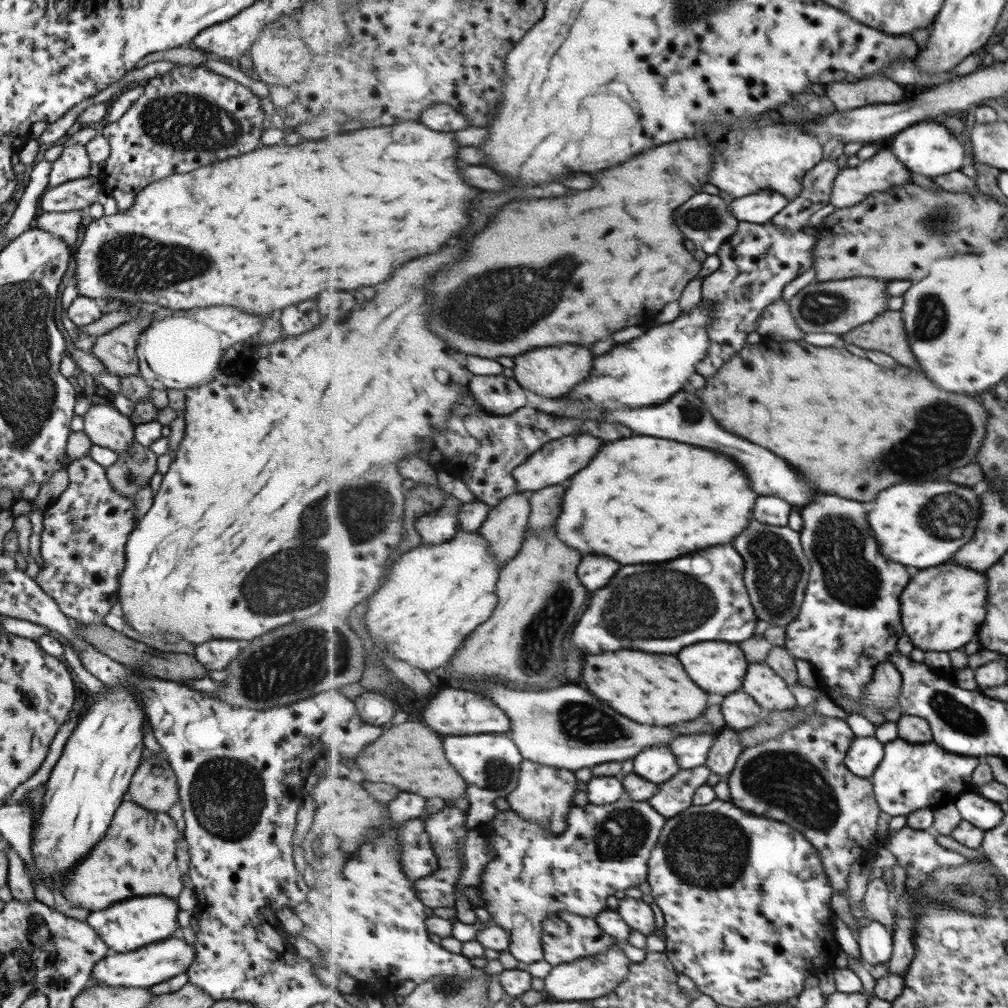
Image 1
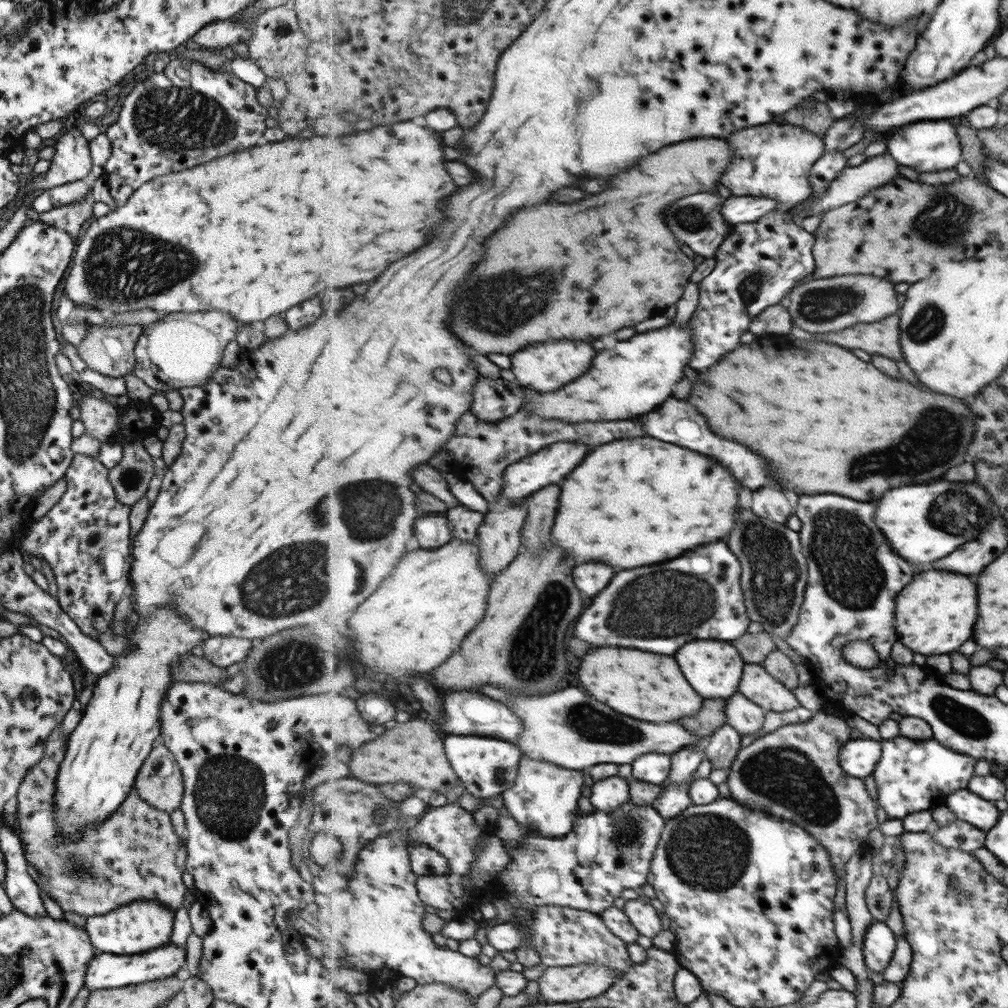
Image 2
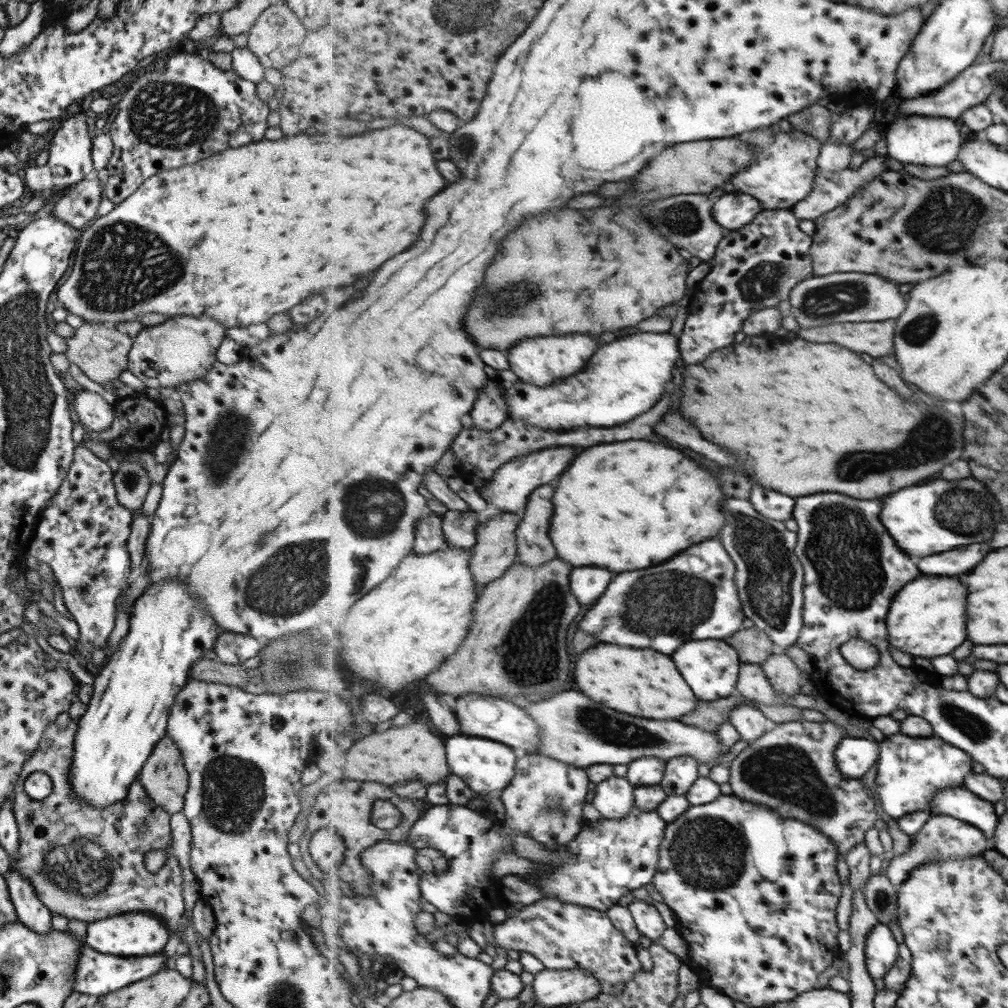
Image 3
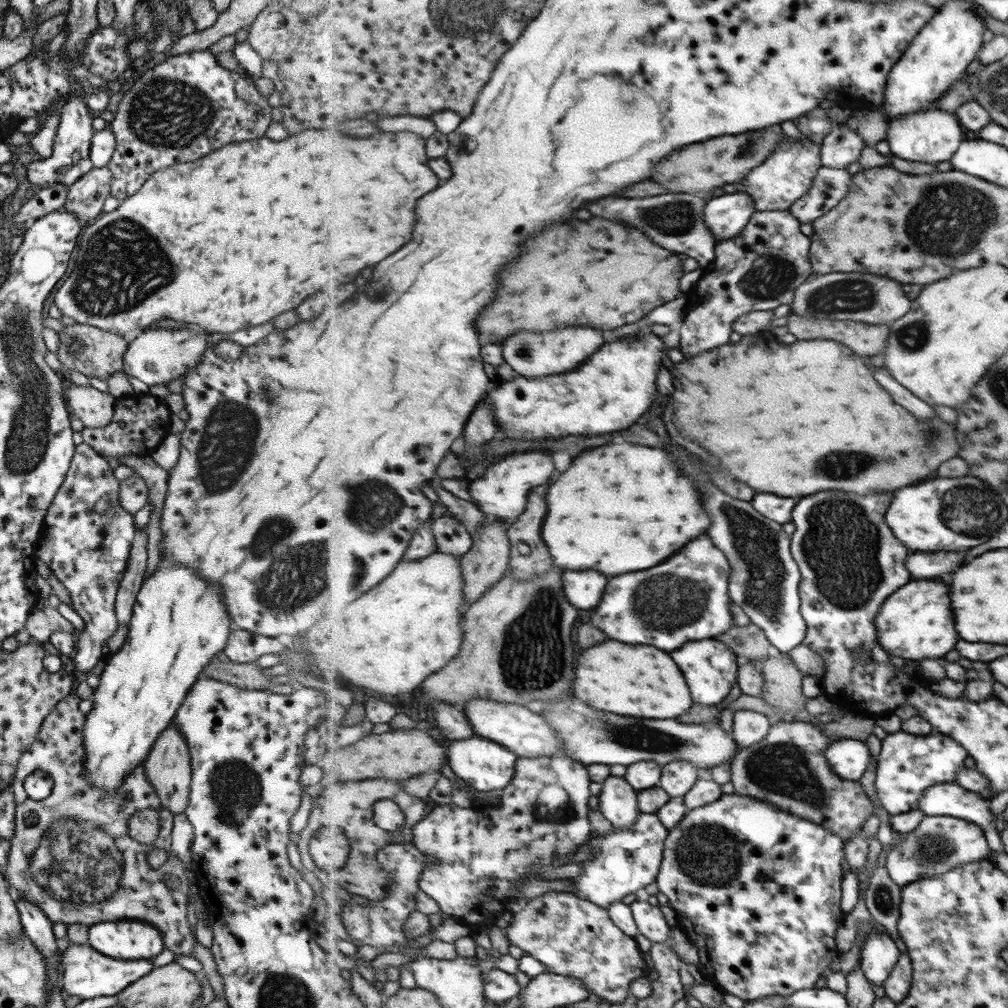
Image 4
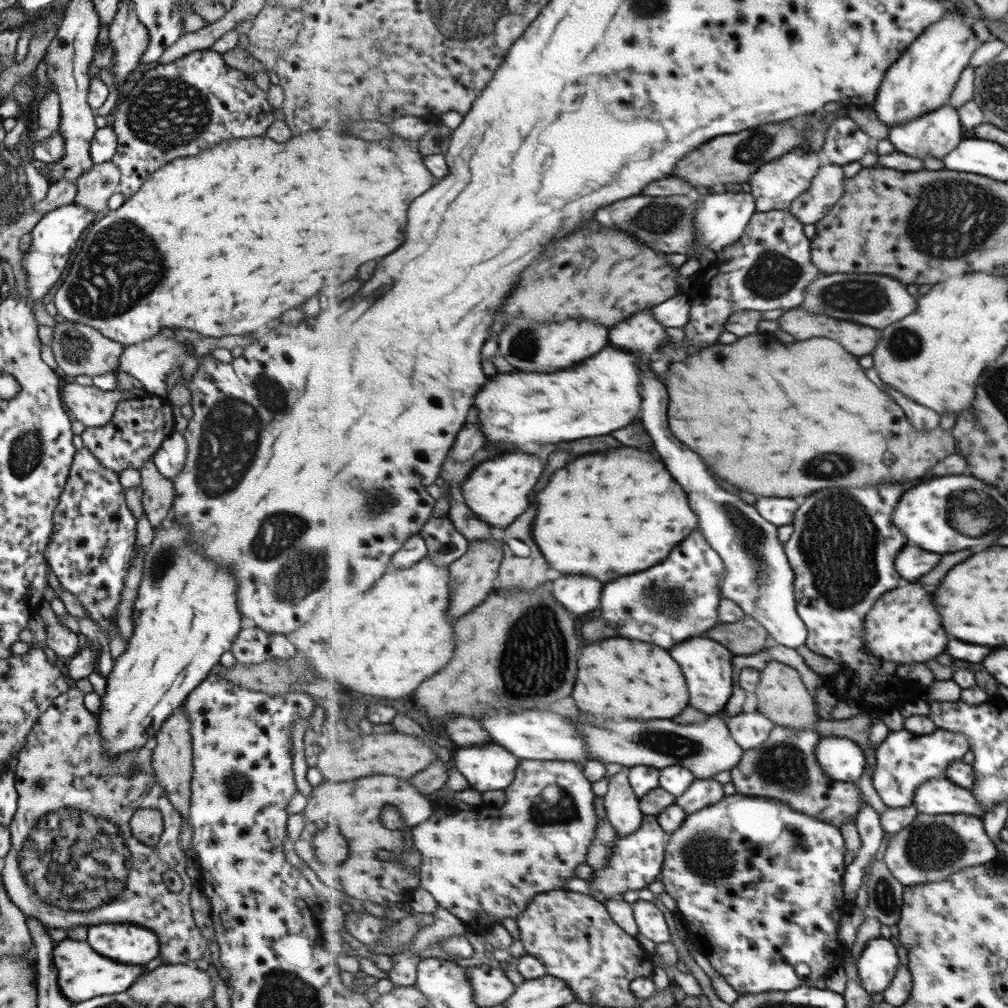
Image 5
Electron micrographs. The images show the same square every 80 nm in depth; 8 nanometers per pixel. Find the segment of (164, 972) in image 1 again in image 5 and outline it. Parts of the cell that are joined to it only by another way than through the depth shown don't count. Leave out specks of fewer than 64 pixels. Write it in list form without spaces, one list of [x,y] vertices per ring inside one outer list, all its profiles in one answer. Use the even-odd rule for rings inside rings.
[[[68,937],[54,942],[51,956],[58,989],[71,1004],[89,1000],[94,996],[123,993],[144,970],[144,965],[124,965],[112,961],[97,954],[85,941],[75,941]]]

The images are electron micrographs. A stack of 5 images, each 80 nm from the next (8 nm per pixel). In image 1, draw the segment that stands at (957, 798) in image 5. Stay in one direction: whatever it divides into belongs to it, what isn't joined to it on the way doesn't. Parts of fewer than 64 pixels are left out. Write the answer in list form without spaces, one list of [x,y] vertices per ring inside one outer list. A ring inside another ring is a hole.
[[[979,792],[962,793],[962,796],[955,801],[955,806],[964,820],[968,820],[981,830],[994,829],[1001,824],[1004,816],[997,803],[984,798]]]

